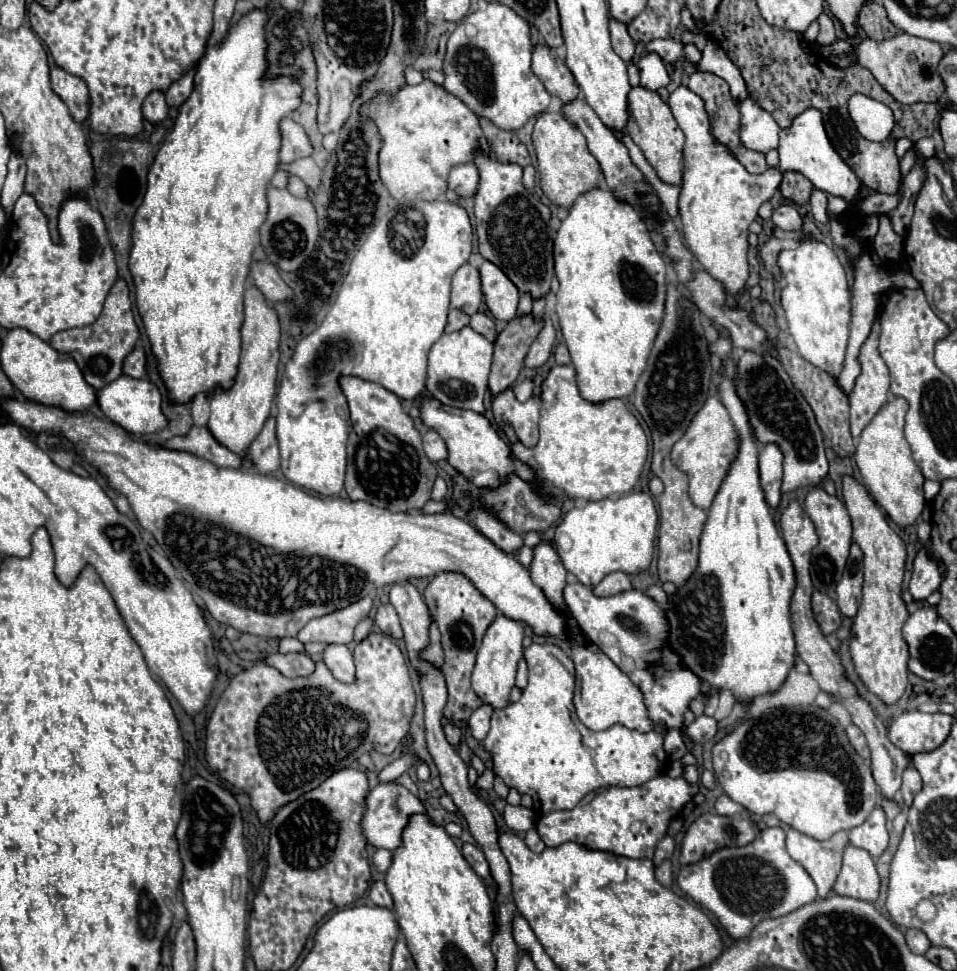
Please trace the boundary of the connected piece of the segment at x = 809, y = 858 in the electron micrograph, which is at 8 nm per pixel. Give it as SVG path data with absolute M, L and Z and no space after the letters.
M797 830L787 832L787 852L809 872L817 884L819 898L827 898L831 894L835 878L841 870L841 852L847 842L847 832L837 832L825 842L805 836Z

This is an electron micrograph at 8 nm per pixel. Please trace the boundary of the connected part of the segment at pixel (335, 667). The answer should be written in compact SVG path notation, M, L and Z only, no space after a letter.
M329 644L323 650L323 662L331 670L331 674L341 682L353 682L355 680L355 664L351 650L341 644Z

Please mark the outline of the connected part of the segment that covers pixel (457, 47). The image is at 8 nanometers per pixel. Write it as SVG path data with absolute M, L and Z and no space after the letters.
M491 2L485 10L465 16L463 22L449 36L447 52L443 56L443 74L445 74L443 88L449 94L457 96L469 110L475 112L475 116L487 118L501 130L515 132L529 118L545 112L551 100L541 80L531 72L531 50L533 44L529 38L529 24L521 16L517 16L509 6Z

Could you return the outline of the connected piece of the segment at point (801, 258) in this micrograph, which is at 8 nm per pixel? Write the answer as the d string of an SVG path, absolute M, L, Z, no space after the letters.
M805 236L799 240L797 248L781 250L777 264L787 284L781 290L781 306L799 354L813 366L837 378L845 360L851 322L849 286L839 258L827 244L815 240L813 236Z

